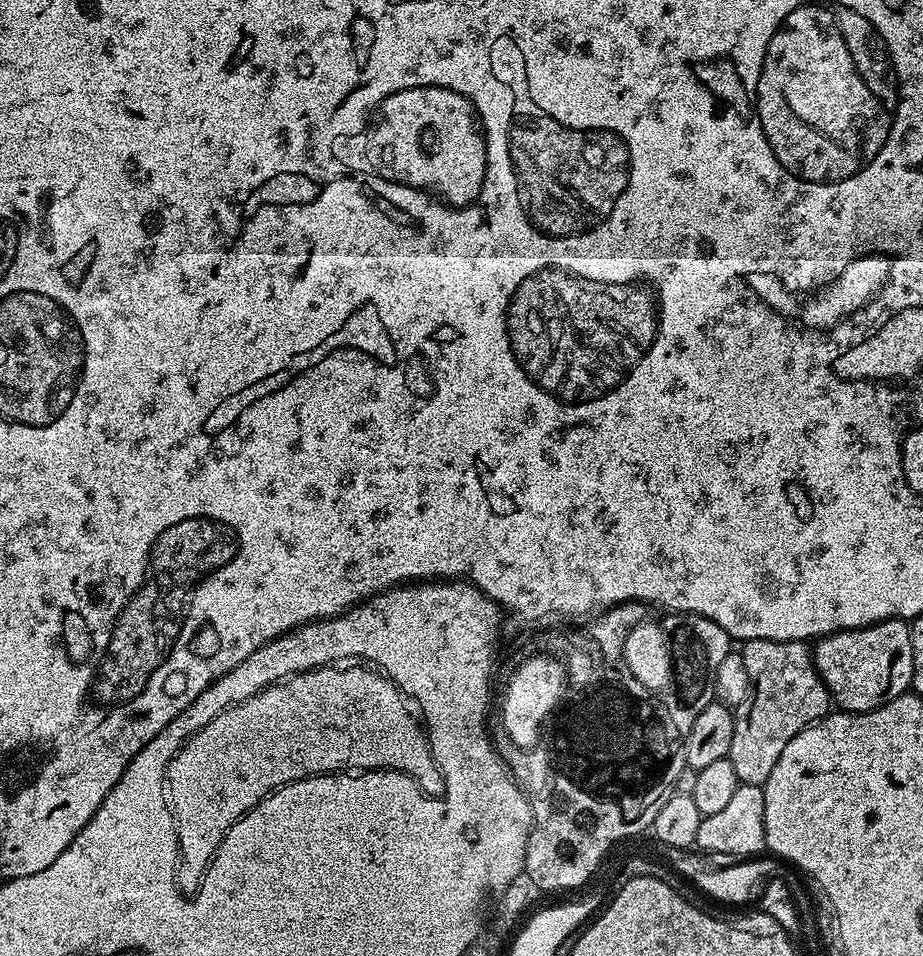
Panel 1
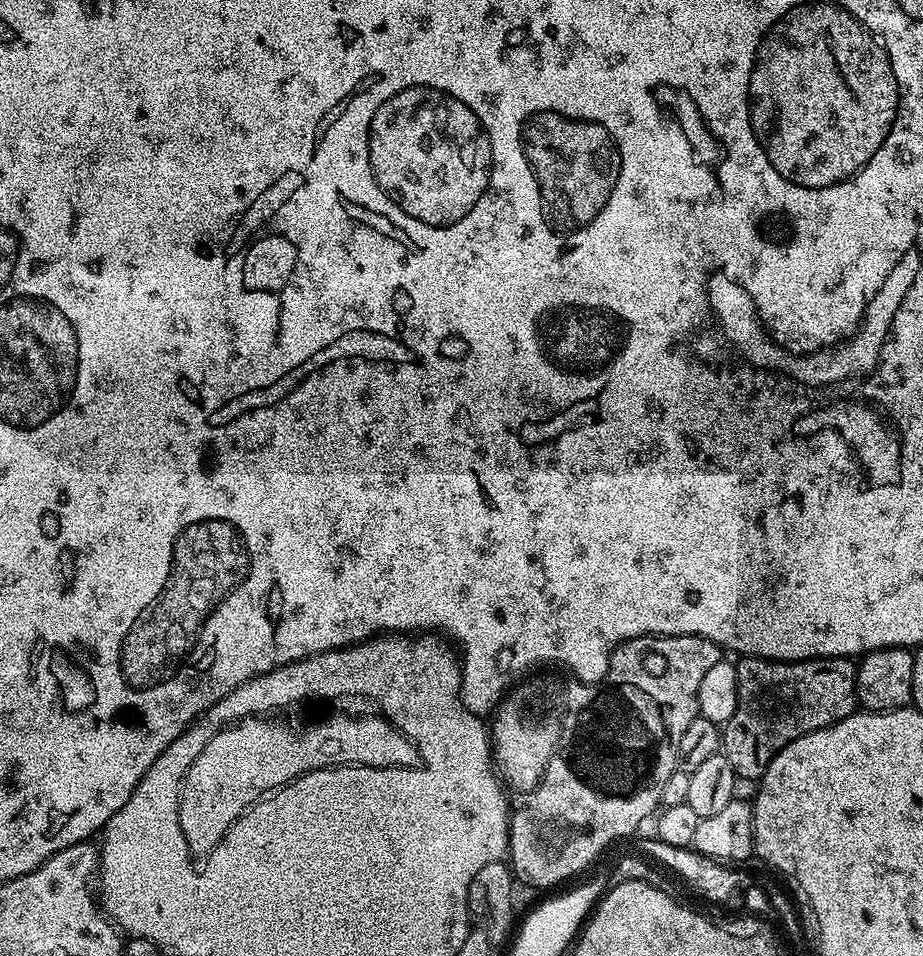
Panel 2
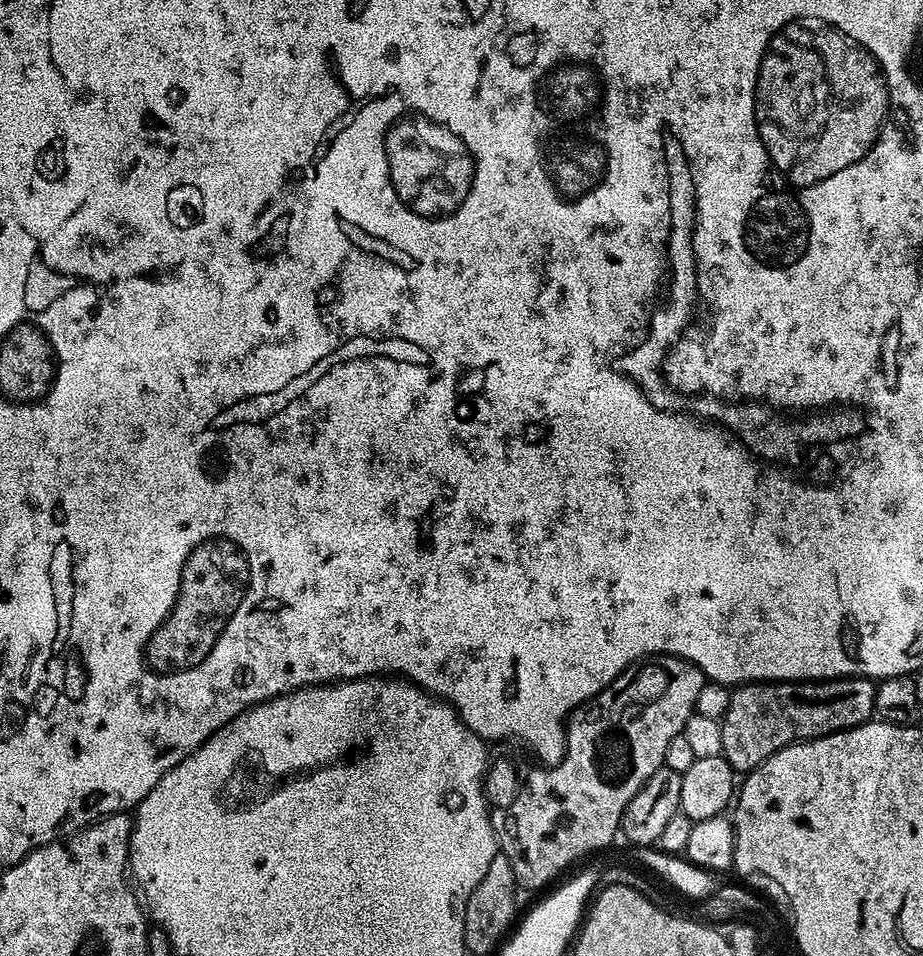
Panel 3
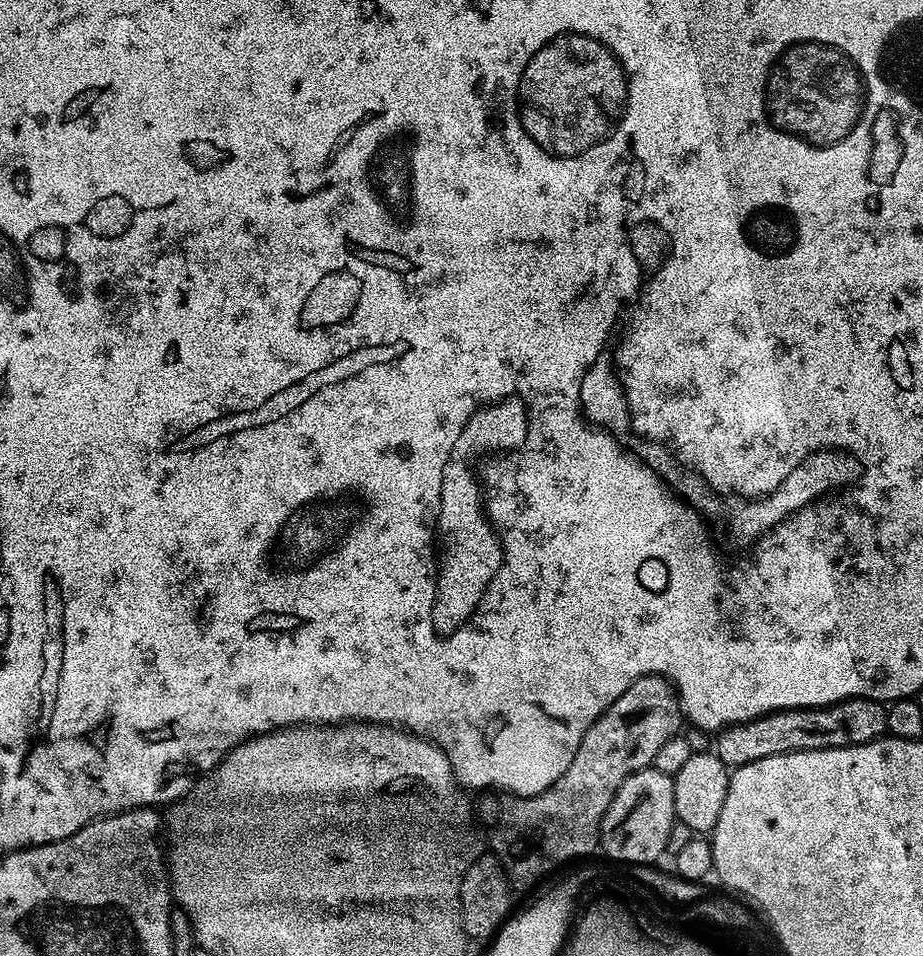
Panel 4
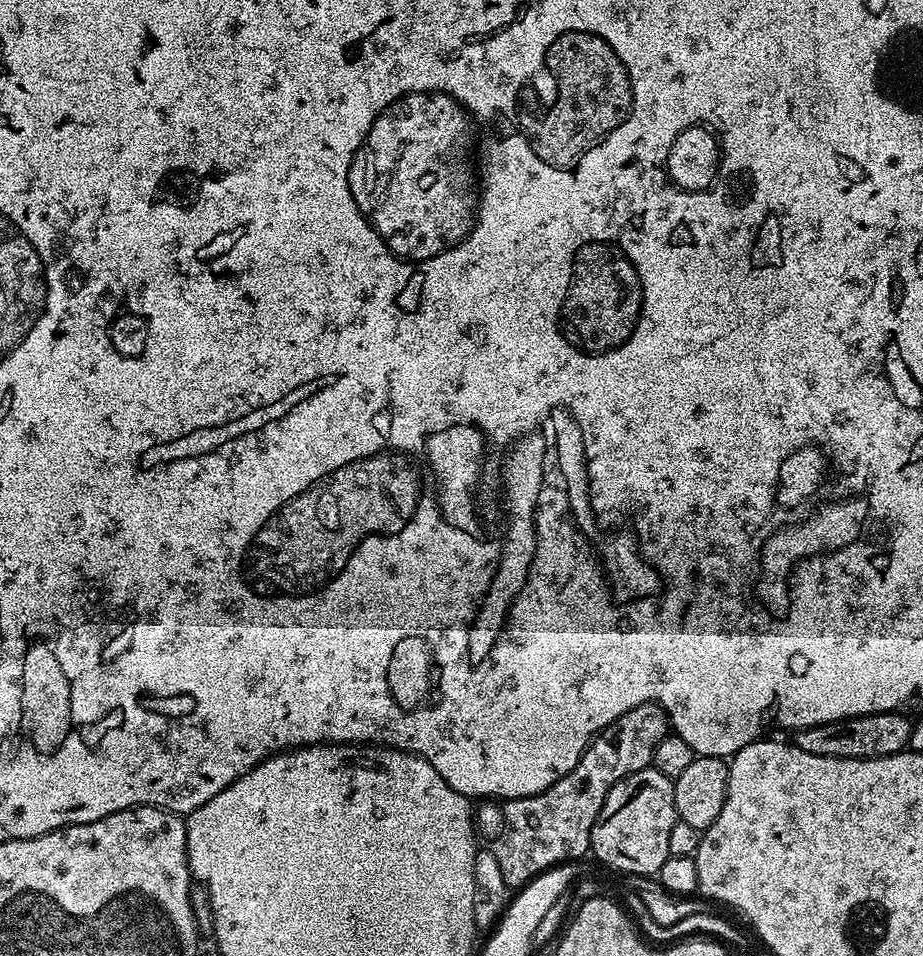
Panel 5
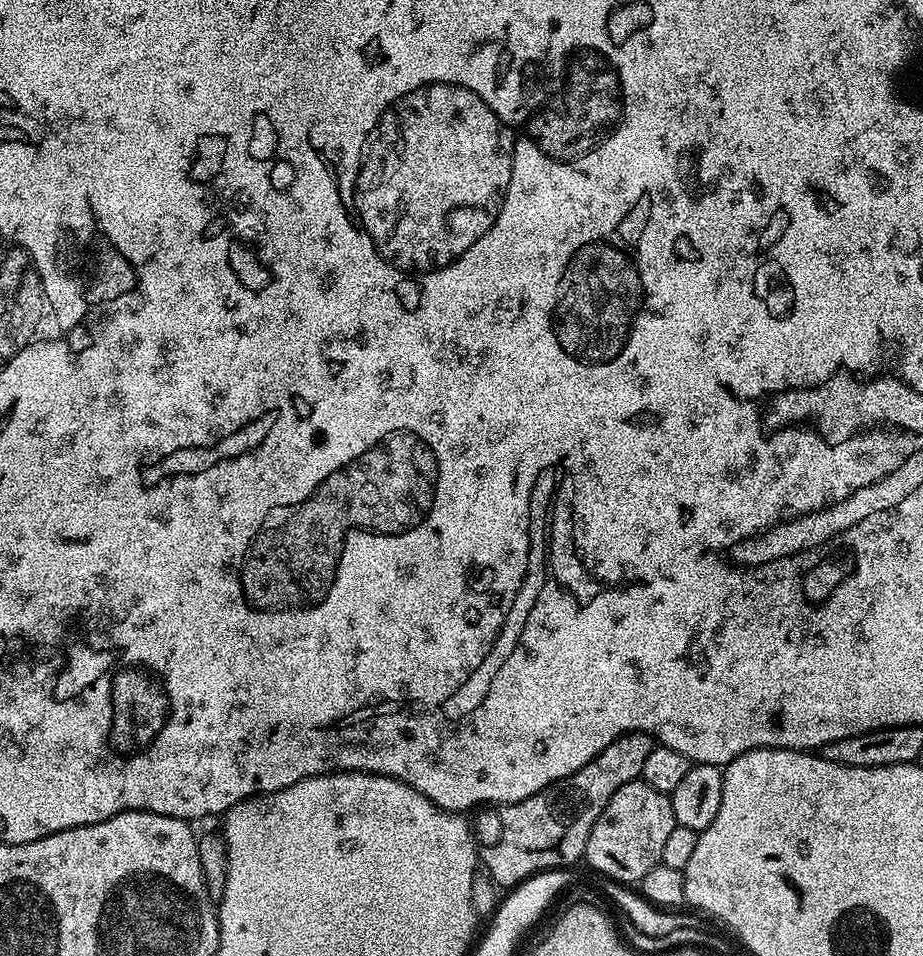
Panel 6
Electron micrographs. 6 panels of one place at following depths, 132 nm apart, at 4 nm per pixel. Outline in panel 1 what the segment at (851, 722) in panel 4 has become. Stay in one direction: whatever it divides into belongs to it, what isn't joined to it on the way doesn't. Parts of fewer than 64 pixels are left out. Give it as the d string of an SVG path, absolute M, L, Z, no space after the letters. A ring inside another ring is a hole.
M754 638L743 641L739 653L744 659L747 677L749 678L748 699L734 708L734 738L730 742L728 760L734 766L742 784L763 785L774 770L774 762L782 758L782 750L790 743L790 738L803 728L809 728L817 720L823 720L830 712L828 688L821 682L812 662L813 649L802 640L767 640Z

